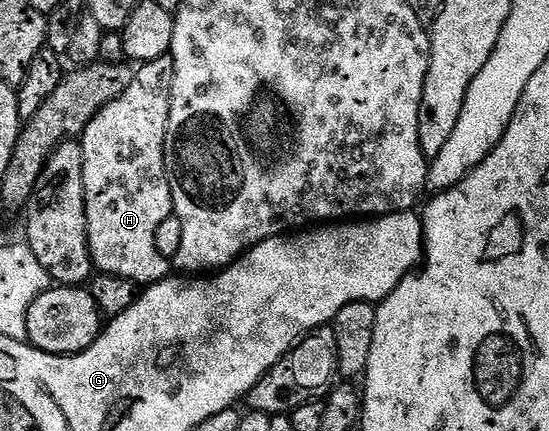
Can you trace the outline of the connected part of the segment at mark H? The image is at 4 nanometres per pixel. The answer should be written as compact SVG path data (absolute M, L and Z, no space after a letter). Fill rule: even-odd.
M171 57L145 62L136 70L134 80L118 100L106 104L84 129L84 187L86 188L86 224L92 265L100 274L123 278L137 287L147 288L169 277L169 259L154 248L154 232L162 220L173 217L172 193L164 167L164 141L170 120L172 87Z

